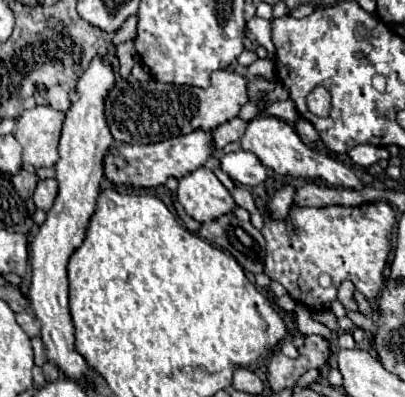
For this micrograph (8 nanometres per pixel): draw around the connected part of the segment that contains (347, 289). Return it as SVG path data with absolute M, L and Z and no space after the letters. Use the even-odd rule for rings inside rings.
M342 281L340 289L338 289L338 301L340 301L340 303L344 305L344 309L348 309L348 311L358 311L358 305L356 305L356 301L354 301L354 291L356 291L356 287L354 287L352 281Z

